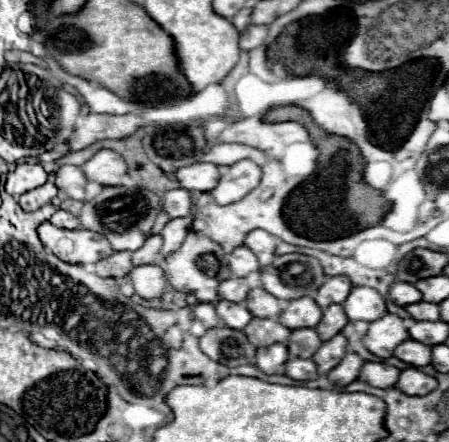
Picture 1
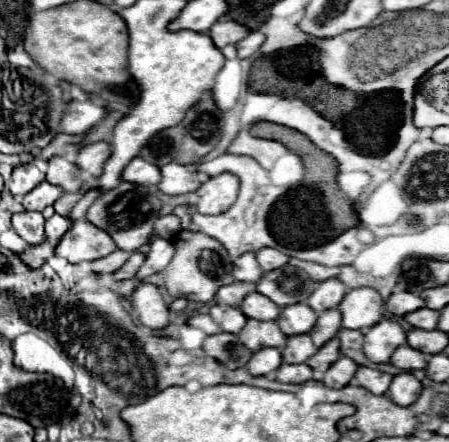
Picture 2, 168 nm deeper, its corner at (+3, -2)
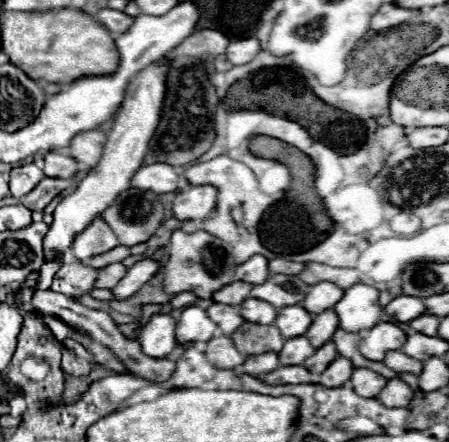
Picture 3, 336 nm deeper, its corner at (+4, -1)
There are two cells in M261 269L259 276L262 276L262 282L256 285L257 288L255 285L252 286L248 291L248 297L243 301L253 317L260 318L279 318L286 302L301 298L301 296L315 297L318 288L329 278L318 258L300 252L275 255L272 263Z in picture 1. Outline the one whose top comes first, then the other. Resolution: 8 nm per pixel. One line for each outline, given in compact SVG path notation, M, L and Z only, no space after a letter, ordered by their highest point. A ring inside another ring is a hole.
M300 252L275 255L272 263L261 269L259 276L262 276L262 282L259 282L259 286L264 287L264 290L272 296L283 299L284 303L301 298L301 296L315 297L318 288L329 278L318 258Z
M254 285L248 291L248 297L243 301L244 306L248 308L253 317L279 318L285 306L283 299L272 296L264 290L264 287L256 286L257 288Z

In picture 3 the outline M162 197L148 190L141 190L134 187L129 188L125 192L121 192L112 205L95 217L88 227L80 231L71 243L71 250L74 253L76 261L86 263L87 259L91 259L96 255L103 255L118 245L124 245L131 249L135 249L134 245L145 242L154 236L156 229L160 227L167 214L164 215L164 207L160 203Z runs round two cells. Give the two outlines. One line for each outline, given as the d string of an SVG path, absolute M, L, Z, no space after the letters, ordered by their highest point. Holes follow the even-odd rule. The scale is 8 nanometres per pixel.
M131 187L125 192L121 192L120 196L113 200L112 205L99 214L99 217L114 231L120 245L134 250L134 245L141 243L142 246L148 242L166 219L167 214L164 215L164 207L162 207L160 199L162 197L157 193Z
M99 216L95 217L88 227L80 231L71 243L71 250L76 261L86 263L96 255L103 255L114 247L118 247L120 242L105 221Z

